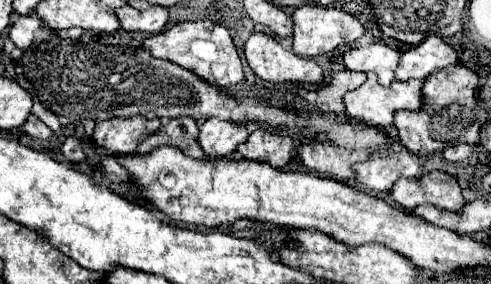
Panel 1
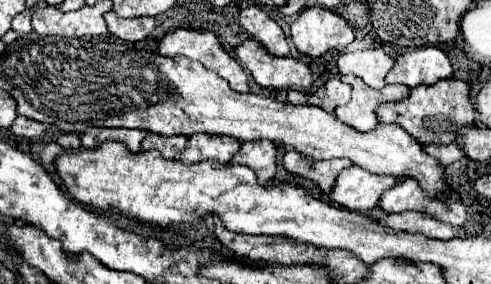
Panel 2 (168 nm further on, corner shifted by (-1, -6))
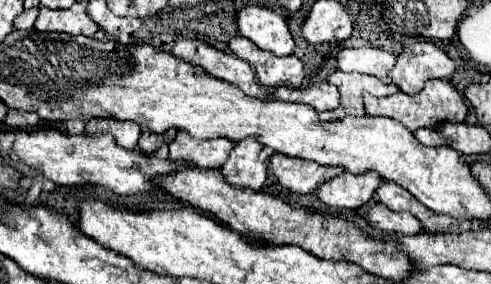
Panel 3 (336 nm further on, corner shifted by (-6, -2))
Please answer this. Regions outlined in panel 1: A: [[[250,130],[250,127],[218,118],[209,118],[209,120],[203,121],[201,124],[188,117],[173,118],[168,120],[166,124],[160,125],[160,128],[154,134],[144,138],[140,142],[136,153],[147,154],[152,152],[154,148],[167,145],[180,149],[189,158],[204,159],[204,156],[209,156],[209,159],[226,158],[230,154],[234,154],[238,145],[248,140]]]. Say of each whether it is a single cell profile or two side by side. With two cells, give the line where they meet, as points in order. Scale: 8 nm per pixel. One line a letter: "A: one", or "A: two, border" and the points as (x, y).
A: two, border (199, 124), (196, 140), (206, 155)

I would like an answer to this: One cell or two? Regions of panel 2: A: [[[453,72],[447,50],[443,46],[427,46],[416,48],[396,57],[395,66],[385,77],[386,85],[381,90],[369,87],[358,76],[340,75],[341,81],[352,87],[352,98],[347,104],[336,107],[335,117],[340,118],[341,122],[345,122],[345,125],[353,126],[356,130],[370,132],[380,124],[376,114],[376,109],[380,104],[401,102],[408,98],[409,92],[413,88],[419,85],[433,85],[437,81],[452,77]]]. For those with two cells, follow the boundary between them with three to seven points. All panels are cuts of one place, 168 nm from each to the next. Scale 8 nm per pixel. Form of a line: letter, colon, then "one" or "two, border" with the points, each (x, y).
A: two, border (386, 85), (402, 83), (412, 88)

